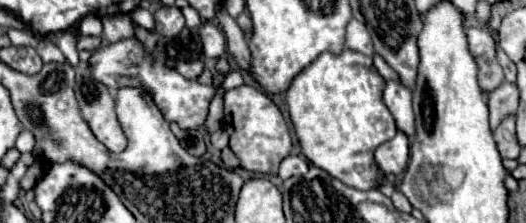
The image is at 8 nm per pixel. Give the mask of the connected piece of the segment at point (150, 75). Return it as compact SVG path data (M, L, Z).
M137 38L119 40L115 44L107 44L101 50L97 50L91 56L91 72L99 82L111 86L113 90L117 90L121 86L139 86L139 88L151 92L153 100L155 100L157 108L161 110L161 114L165 116L165 120L177 122L183 130L197 130L203 126L207 110L209 110L209 102L215 94L215 86L203 86L197 80L187 80L177 70L157 64L145 52L145 48L141 46L141 42Z

